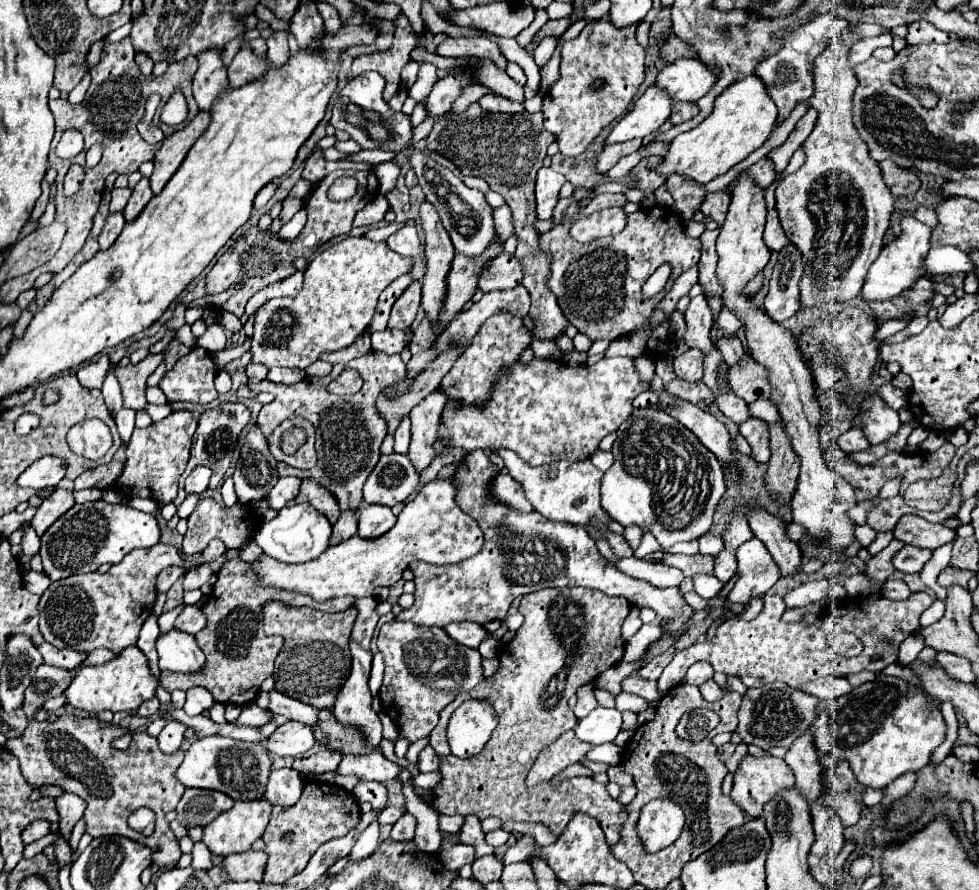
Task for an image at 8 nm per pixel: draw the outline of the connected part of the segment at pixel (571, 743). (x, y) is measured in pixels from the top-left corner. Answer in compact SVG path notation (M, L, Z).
M566 730L562 736L558 736L552 744L548 744L538 754L536 762L532 764L532 768L526 776L526 784L538 786L542 782L548 782L554 774L564 770L568 764L580 762L590 748L592 748L590 744L576 740L572 730Z

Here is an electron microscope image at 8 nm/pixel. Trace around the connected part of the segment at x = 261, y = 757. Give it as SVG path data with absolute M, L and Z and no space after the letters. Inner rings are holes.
M206 736L190 744L180 768L176 770L176 778L190 788L220 790L234 800L250 800L264 796L264 784L270 776L270 764L270 754L262 744L240 742L224 736Z

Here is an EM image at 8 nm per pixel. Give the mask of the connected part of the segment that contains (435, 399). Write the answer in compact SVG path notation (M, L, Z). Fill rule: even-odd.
M436 388L410 412L412 442L410 442L408 456L418 472L422 472L434 458L432 444L438 440L436 428L440 424L440 414L446 402L448 402L448 394L444 394L442 388Z

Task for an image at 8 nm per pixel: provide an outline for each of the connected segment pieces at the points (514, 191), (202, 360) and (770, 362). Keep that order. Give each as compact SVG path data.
M478 102L470 104L470 108L458 116L446 118L438 124L434 124L434 130L428 136L428 148L444 154L450 158L464 176L478 176L484 178L490 184L490 190L504 196L506 204L512 210L514 216L514 228L516 236L520 238L516 248L516 258L524 266L524 278L522 284L532 296L532 308L530 316L536 324L536 336L538 338L556 338L560 332L566 330L566 316L562 314L556 296L548 290L548 278L550 278L550 266L552 256L548 252L542 252L540 248L540 232L534 228L536 224L536 198L534 198L534 182L536 174L542 168L544 156L548 146L556 140L542 122L542 112L528 114L490 114L480 108Z
M192 348L190 354L182 356L170 372L160 380L160 388L168 402L188 400L196 404L208 404L218 398L214 388L216 364L212 354L204 348Z
M742 176L740 182L736 184L726 222L722 224L720 236L716 242L716 252L718 252L716 276L718 276L720 286L724 288L724 294L722 294L724 306L732 310L744 324L750 356L768 370L768 380L772 388L770 402L778 408L778 414L784 420L786 432L790 436L790 446L802 460L798 488L790 502L792 520L804 528L804 536L798 540L802 556L818 558L824 564L836 560L836 562L842 562L844 566L850 566L846 550L856 540L854 538L856 524L848 518L848 510L856 506L856 494L854 494L854 488L840 474L828 468L824 454L820 450L818 424L820 424L822 412L820 412L820 400L816 392L814 374L802 360L794 334L788 328L774 322L766 314L764 308L758 308L752 296L744 294L746 284L756 274L760 274L770 260L770 248L766 246L762 238L764 224L766 224L766 204L764 204L762 194L764 190L758 188L752 178Z

